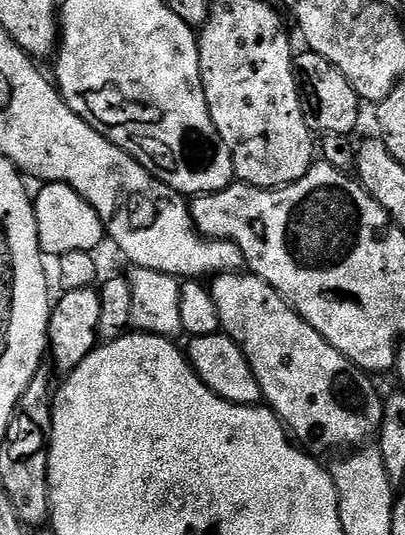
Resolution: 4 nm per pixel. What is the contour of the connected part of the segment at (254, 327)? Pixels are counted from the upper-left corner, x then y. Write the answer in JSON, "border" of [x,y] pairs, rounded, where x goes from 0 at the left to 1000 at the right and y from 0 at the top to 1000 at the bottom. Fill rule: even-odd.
{"border":[[[617,508],[533,512],[519,521],[516,540],[526,568],[536,568],[548,622],[563,624],[595,650],[605,673],[615,673],[615,688],[625,688],[625,703],[635,703],[644,718],[649,751],[741,828],[770,826],[798,841],[837,841],[844,834],[886,837],[933,813],[951,772],[951,744],[916,716],[923,714],[919,701],[842,665],[842,658],[815,647],[793,621],[775,617],[681,542],[654,531],[654,523]]]}

